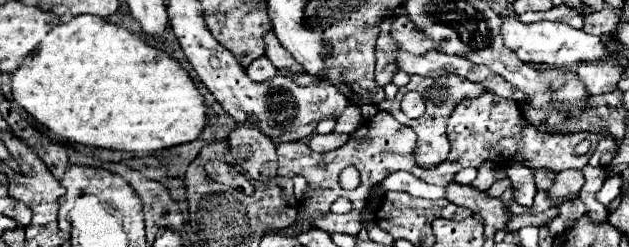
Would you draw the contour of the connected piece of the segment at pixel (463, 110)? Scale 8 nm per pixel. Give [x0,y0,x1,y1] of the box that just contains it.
[423,91,595,185]

